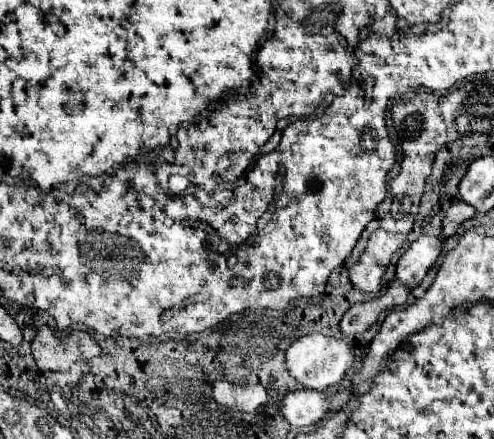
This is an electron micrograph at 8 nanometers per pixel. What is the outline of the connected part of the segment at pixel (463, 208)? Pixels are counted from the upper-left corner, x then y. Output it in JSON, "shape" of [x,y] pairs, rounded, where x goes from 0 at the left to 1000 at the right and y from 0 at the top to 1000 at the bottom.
{"shape":[[[923,460],[923,465],[915,465],[915,469],[907,474],[899,506],[915,506],[915,510],[931,515],[939,501],[951,501],[960,487],[964,487],[960,469],[951,469],[951,465],[943,465],[943,460]]]}

